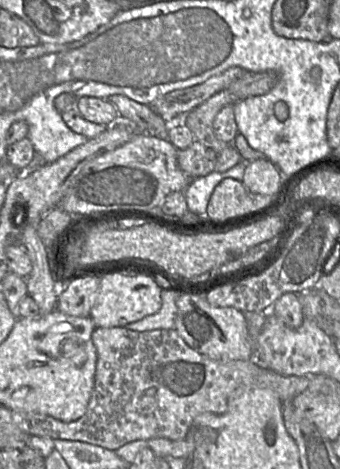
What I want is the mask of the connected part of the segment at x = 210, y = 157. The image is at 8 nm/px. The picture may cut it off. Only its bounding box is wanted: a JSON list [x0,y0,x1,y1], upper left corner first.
[177,140,218,179]

